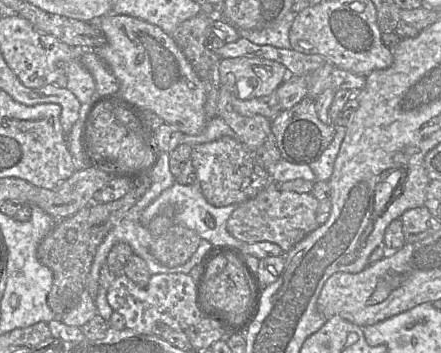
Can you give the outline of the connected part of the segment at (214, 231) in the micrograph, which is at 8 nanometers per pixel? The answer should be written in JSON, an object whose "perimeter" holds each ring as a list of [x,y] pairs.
{"perimeter":[[[175,182],[171,187],[161,192],[161,194],[143,210],[140,223],[147,227],[154,217],[163,213],[163,208],[167,205],[173,205],[175,208],[173,224],[179,224],[195,231],[201,239],[207,240],[213,248],[242,248],[244,242],[231,236],[226,228],[227,220],[237,205],[214,207],[206,201],[196,183],[182,185]]]}

